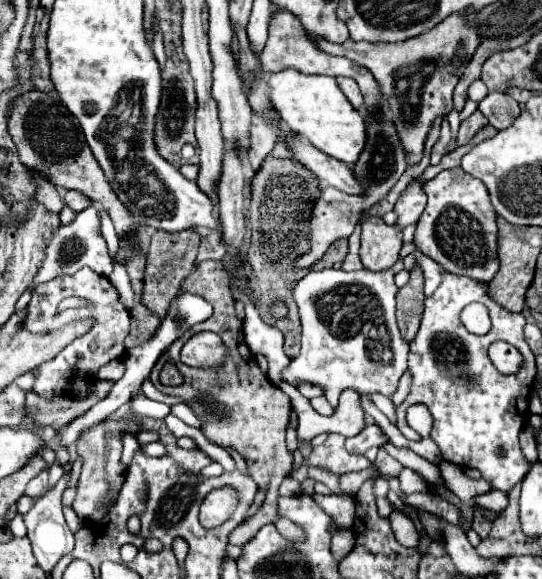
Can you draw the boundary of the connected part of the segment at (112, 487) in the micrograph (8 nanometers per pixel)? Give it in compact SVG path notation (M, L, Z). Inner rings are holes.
M121 418L121 420L103 420L89 430L85 430L77 446L77 456L83 460L81 478L77 486L77 496L73 500L73 510L77 512L79 520L85 522L99 522L101 514L107 514L107 510L113 506L115 498L121 492L121 486L125 482L125 464L121 462L121 450L123 450L123 436L131 434L137 436L141 432L141 424L137 418Z

